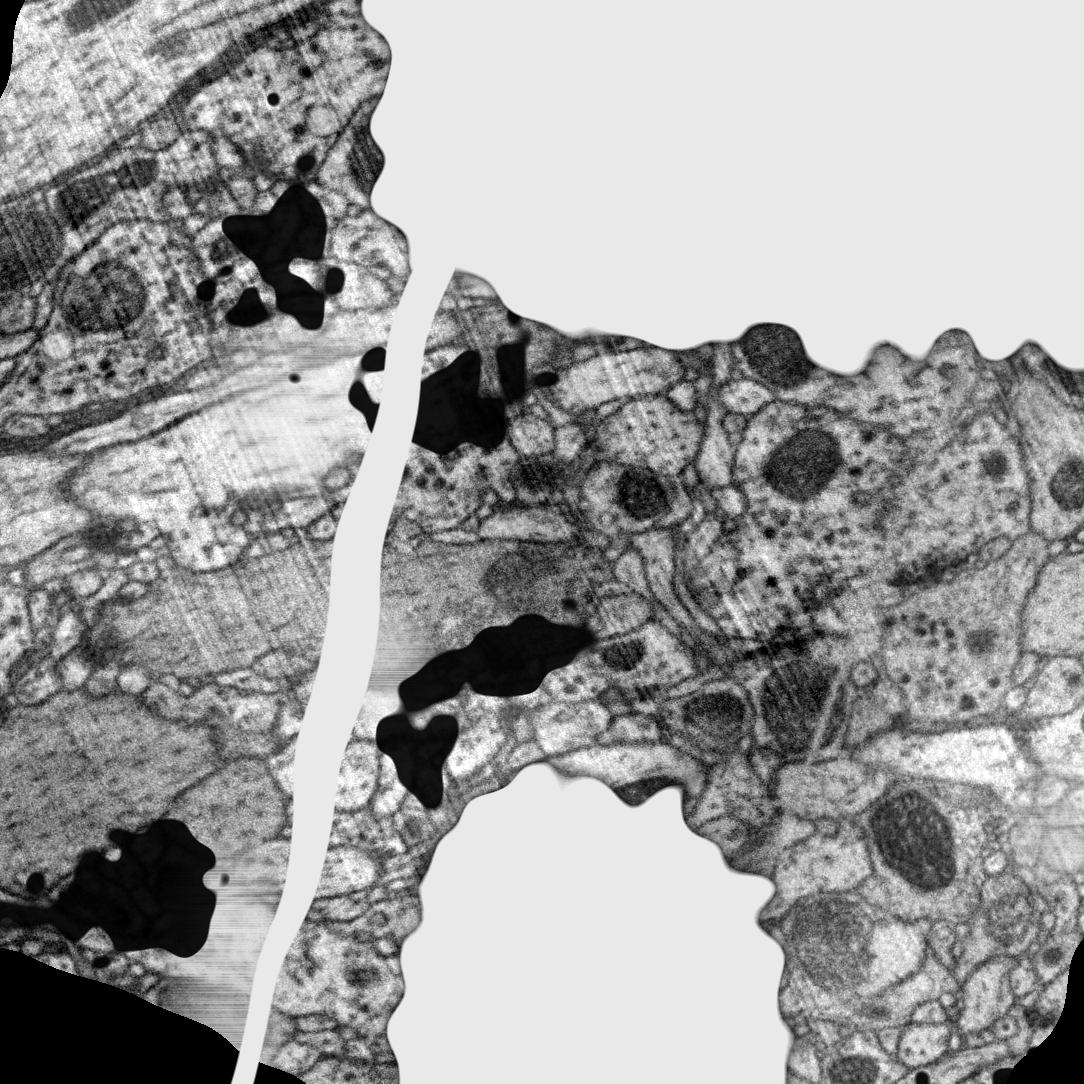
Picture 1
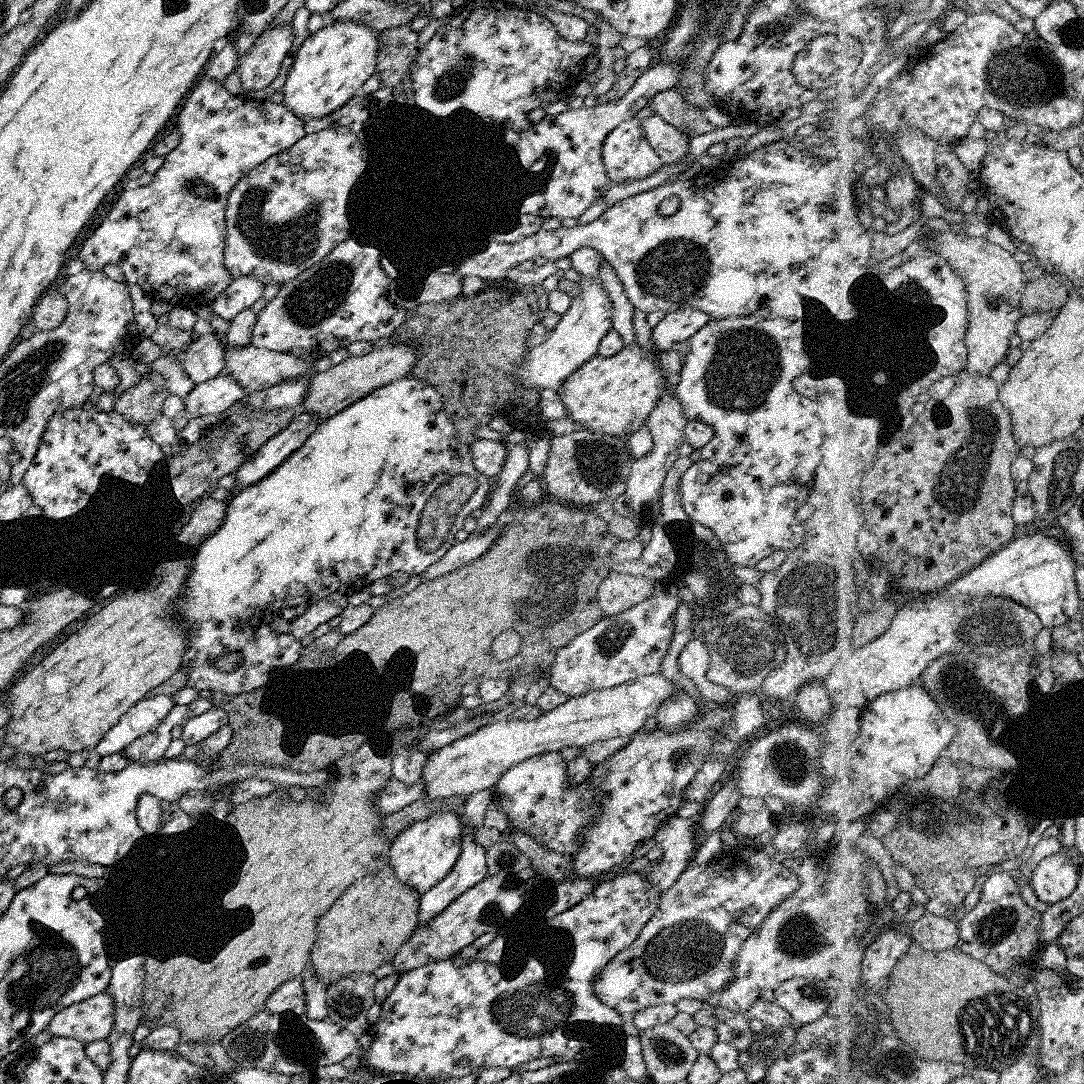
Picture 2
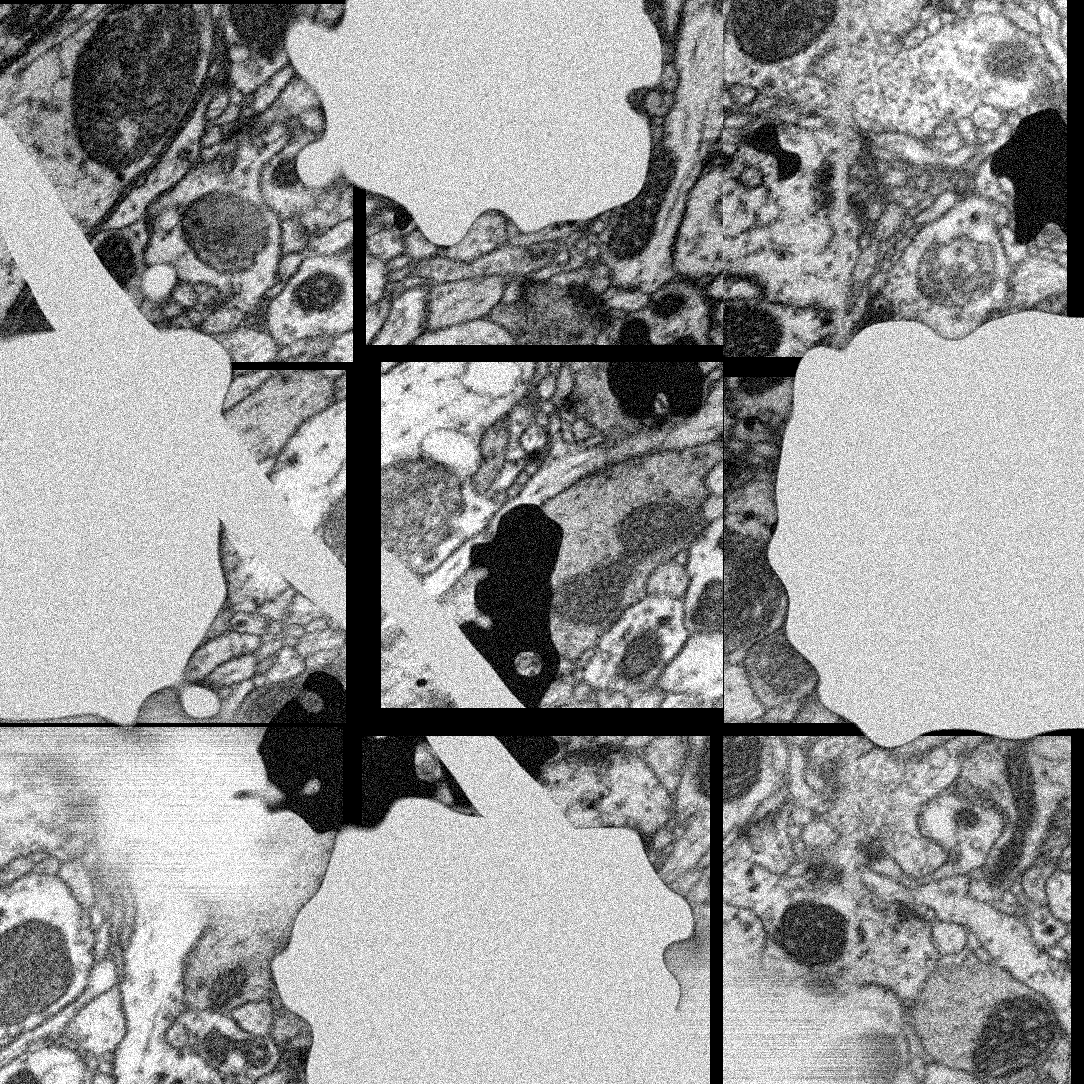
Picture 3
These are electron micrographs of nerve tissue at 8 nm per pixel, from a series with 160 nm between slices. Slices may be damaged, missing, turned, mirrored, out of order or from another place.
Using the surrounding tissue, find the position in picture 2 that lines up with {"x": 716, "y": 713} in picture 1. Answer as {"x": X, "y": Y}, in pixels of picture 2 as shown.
{"x": 743, "y": 638}

